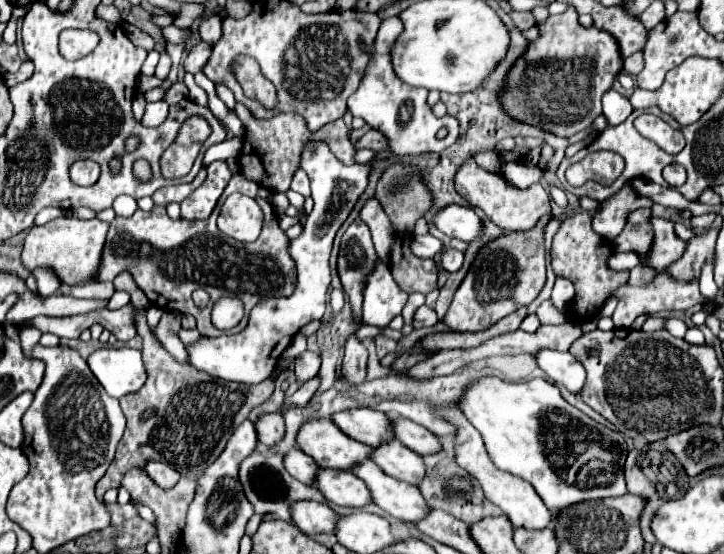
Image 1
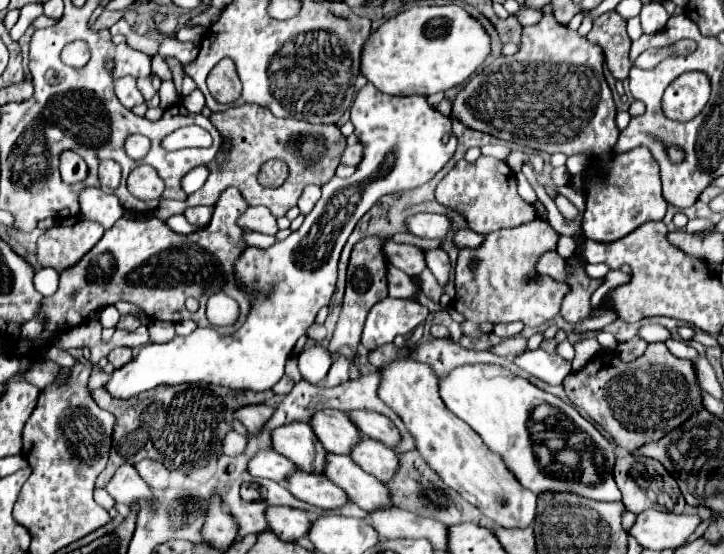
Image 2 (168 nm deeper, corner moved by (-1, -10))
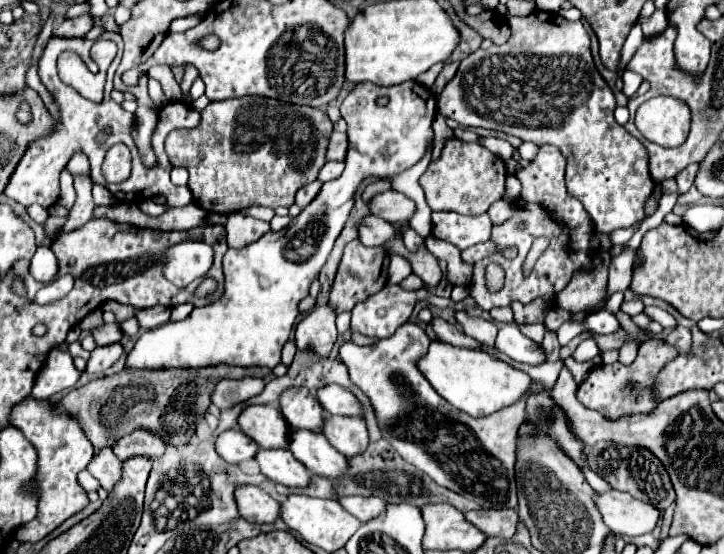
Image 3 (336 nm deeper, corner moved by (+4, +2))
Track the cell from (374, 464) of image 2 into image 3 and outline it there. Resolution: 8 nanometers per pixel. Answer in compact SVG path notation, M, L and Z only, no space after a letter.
M325 416L321 434L335 446L337 452L341 452L347 458L359 456L365 452L369 438L367 438L367 428L361 418L353 416Z

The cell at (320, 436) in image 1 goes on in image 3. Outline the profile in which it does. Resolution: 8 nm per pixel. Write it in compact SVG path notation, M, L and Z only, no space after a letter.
M273 404L247 406L241 410L237 422L259 448L287 448L289 444L289 424Z

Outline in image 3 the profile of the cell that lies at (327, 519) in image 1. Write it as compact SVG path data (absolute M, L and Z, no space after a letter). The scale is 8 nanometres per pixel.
M259 486L235 488L235 504L239 508L239 516L253 524L271 524L279 518L279 502Z

